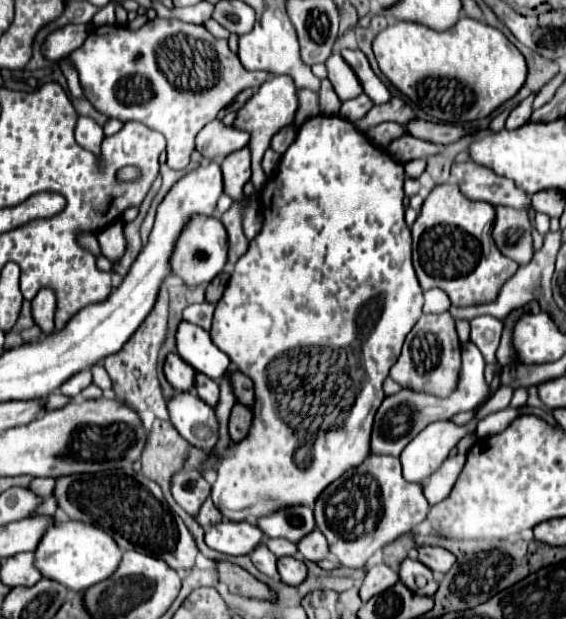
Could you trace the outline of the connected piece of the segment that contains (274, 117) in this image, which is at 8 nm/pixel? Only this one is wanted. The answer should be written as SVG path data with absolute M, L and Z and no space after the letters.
M271 75L273 79L267 79L257 91L255 95L245 103L245 107L239 111L237 119L235 119L235 127L241 127L245 131L251 133L251 141L249 141L249 147L253 151L253 175L251 175L251 183L255 187L257 193L261 193L267 177L261 169L261 159L263 159L263 153L269 149L269 141L271 137L285 125L289 125L295 117L295 111L299 107L299 99L297 99L297 87L293 83L293 79L289 75Z

